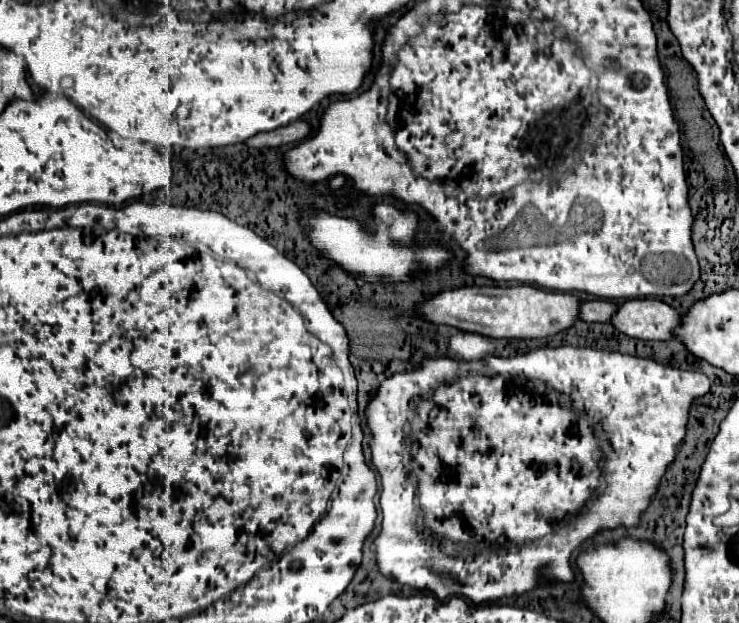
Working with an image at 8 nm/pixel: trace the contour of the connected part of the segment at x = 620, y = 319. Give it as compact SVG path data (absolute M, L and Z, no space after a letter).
M658 298L626 300L612 324L618 332L640 340L672 340L682 322L682 312Z

